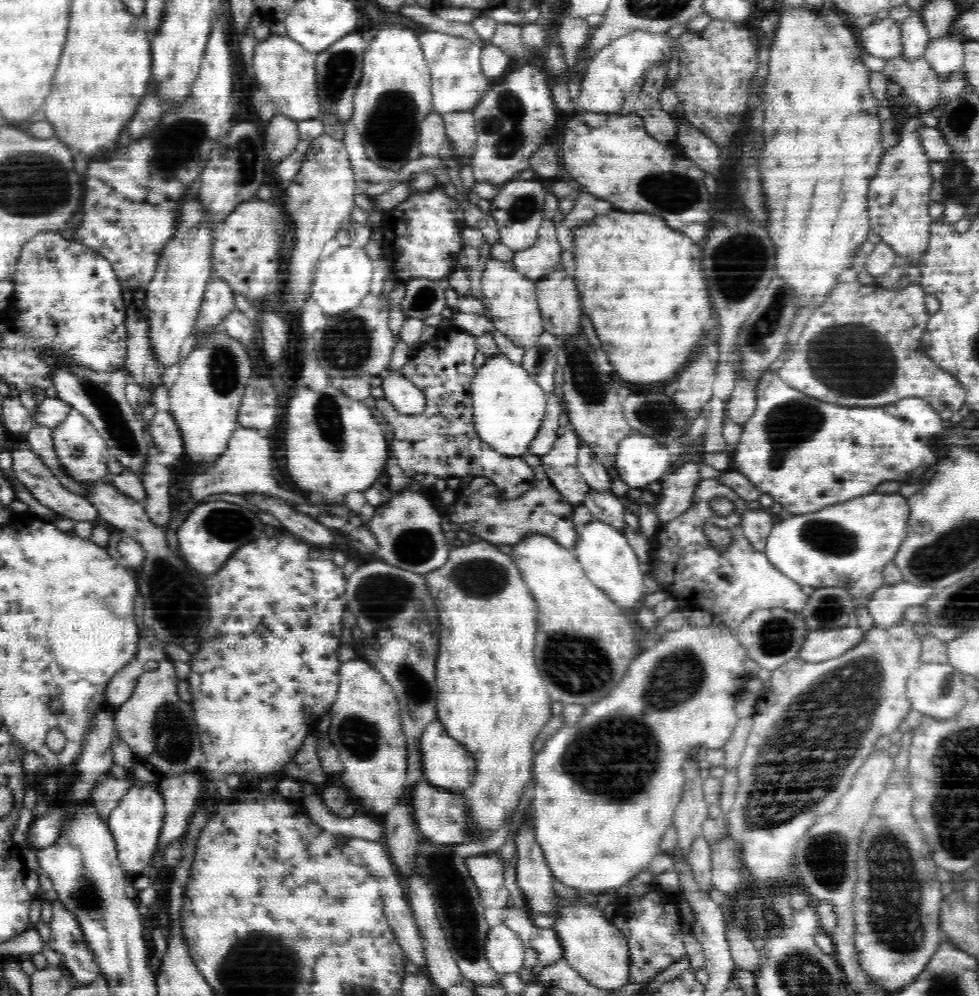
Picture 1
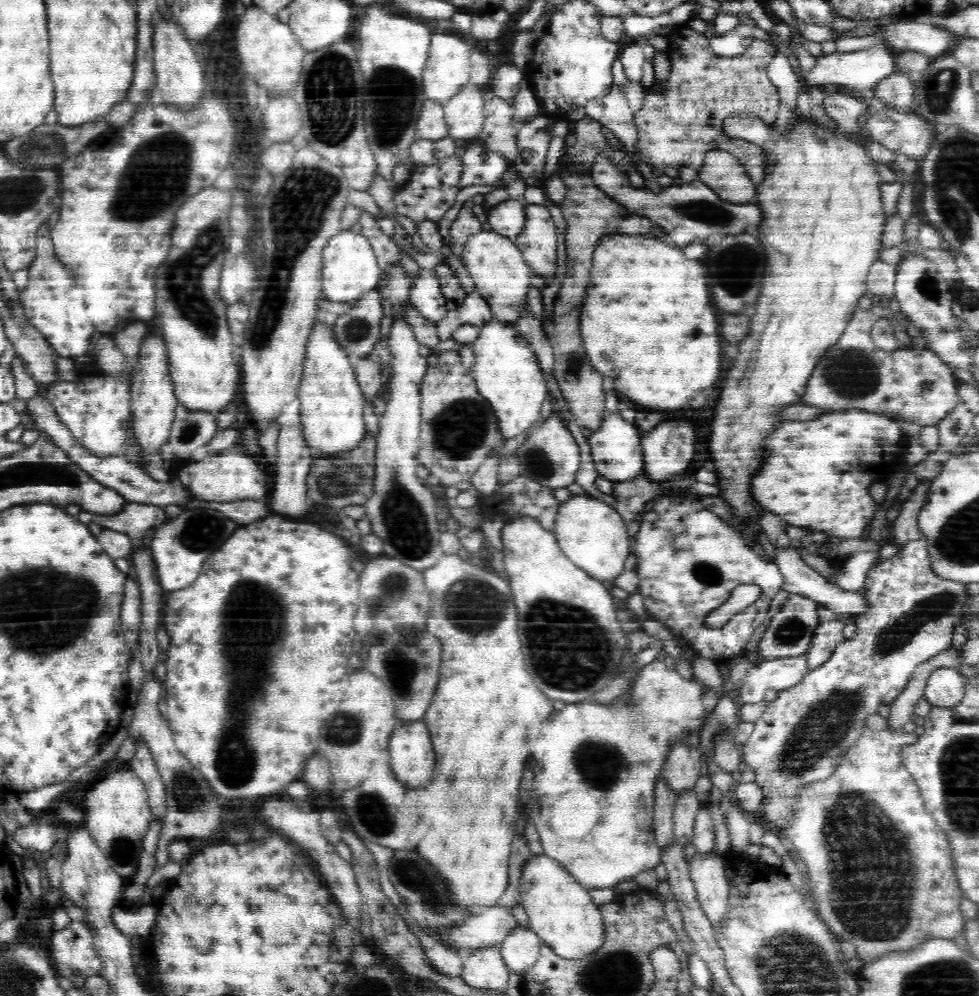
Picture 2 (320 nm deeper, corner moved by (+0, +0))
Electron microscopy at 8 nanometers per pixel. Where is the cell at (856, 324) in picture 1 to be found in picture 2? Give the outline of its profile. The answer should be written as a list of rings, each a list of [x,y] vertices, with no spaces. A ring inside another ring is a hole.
[[[874,306],[868,312],[855,310],[839,340],[836,344],[830,345],[820,356],[816,365],[813,366],[812,373],[809,374],[800,397],[802,405],[820,409],[826,408],[832,412],[859,409],[887,416],[898,415],[921,427],[937,426],[944,416],[950,415],[959,406],[961,399],[956,392],[956,378],[953,371],[938,353],[930,349],[916,351],[906,349],[898,351],[882,350],[872,341],[870,330],[872,330],[874,323],[878,322],[880,318],[890,320],[894,314],[893,310],[880,308],[880,306]]]

